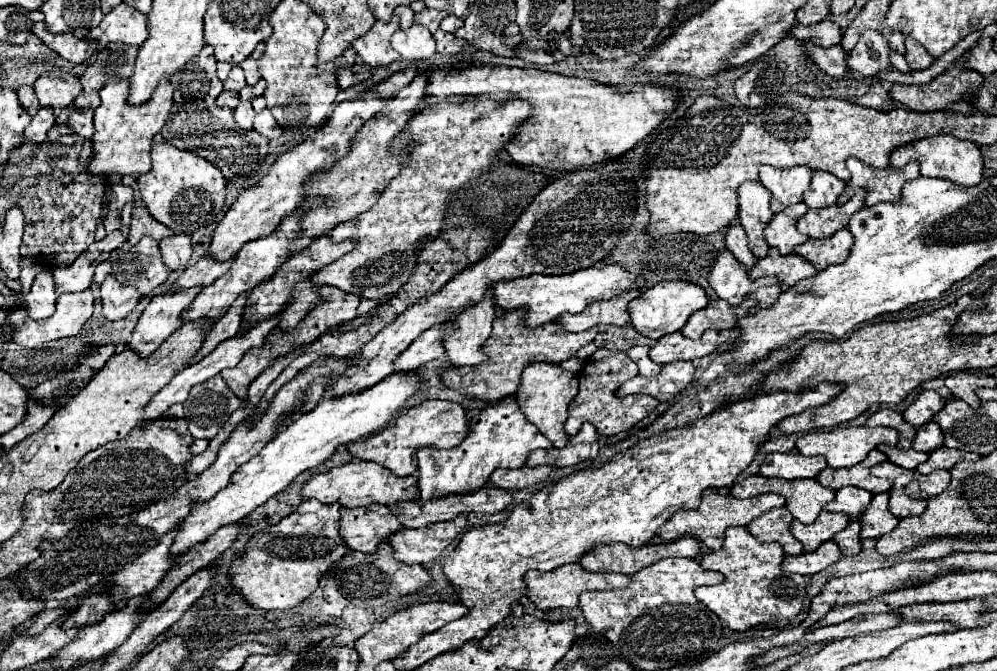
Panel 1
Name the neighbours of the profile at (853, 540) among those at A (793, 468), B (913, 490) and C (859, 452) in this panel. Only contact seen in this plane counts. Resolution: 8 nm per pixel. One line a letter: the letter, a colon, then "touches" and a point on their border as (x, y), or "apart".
A: apart
B: apart
C: apart

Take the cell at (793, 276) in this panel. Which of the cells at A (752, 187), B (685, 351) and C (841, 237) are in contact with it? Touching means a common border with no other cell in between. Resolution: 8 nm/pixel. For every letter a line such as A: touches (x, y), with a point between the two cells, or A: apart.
A: touches (765, 254)
B: apart
C: touches (808, 261)

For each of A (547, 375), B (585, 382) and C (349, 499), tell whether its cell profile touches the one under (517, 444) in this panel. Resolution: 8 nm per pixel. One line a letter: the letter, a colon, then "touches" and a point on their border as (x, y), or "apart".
A: touches (532, 422)
B: apart
C: touches (418, 486)

